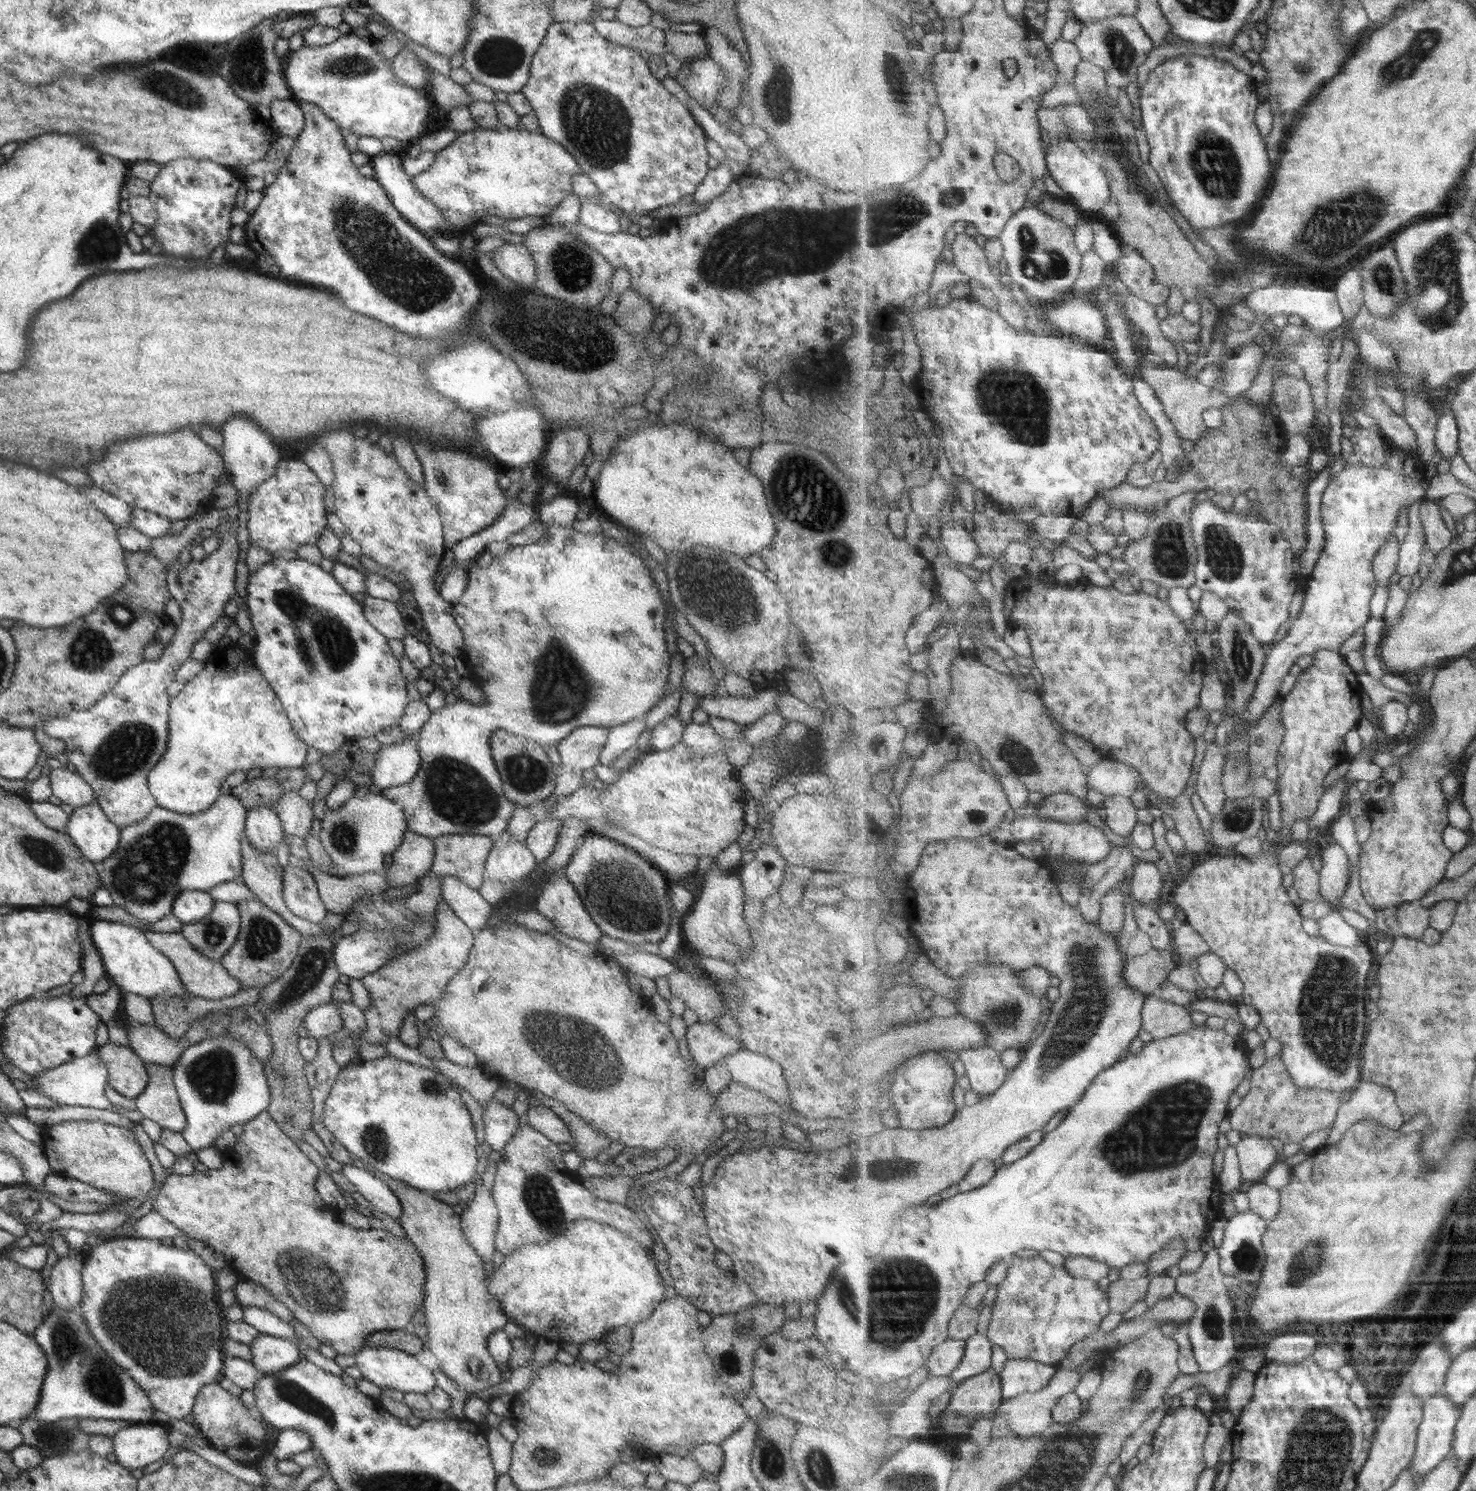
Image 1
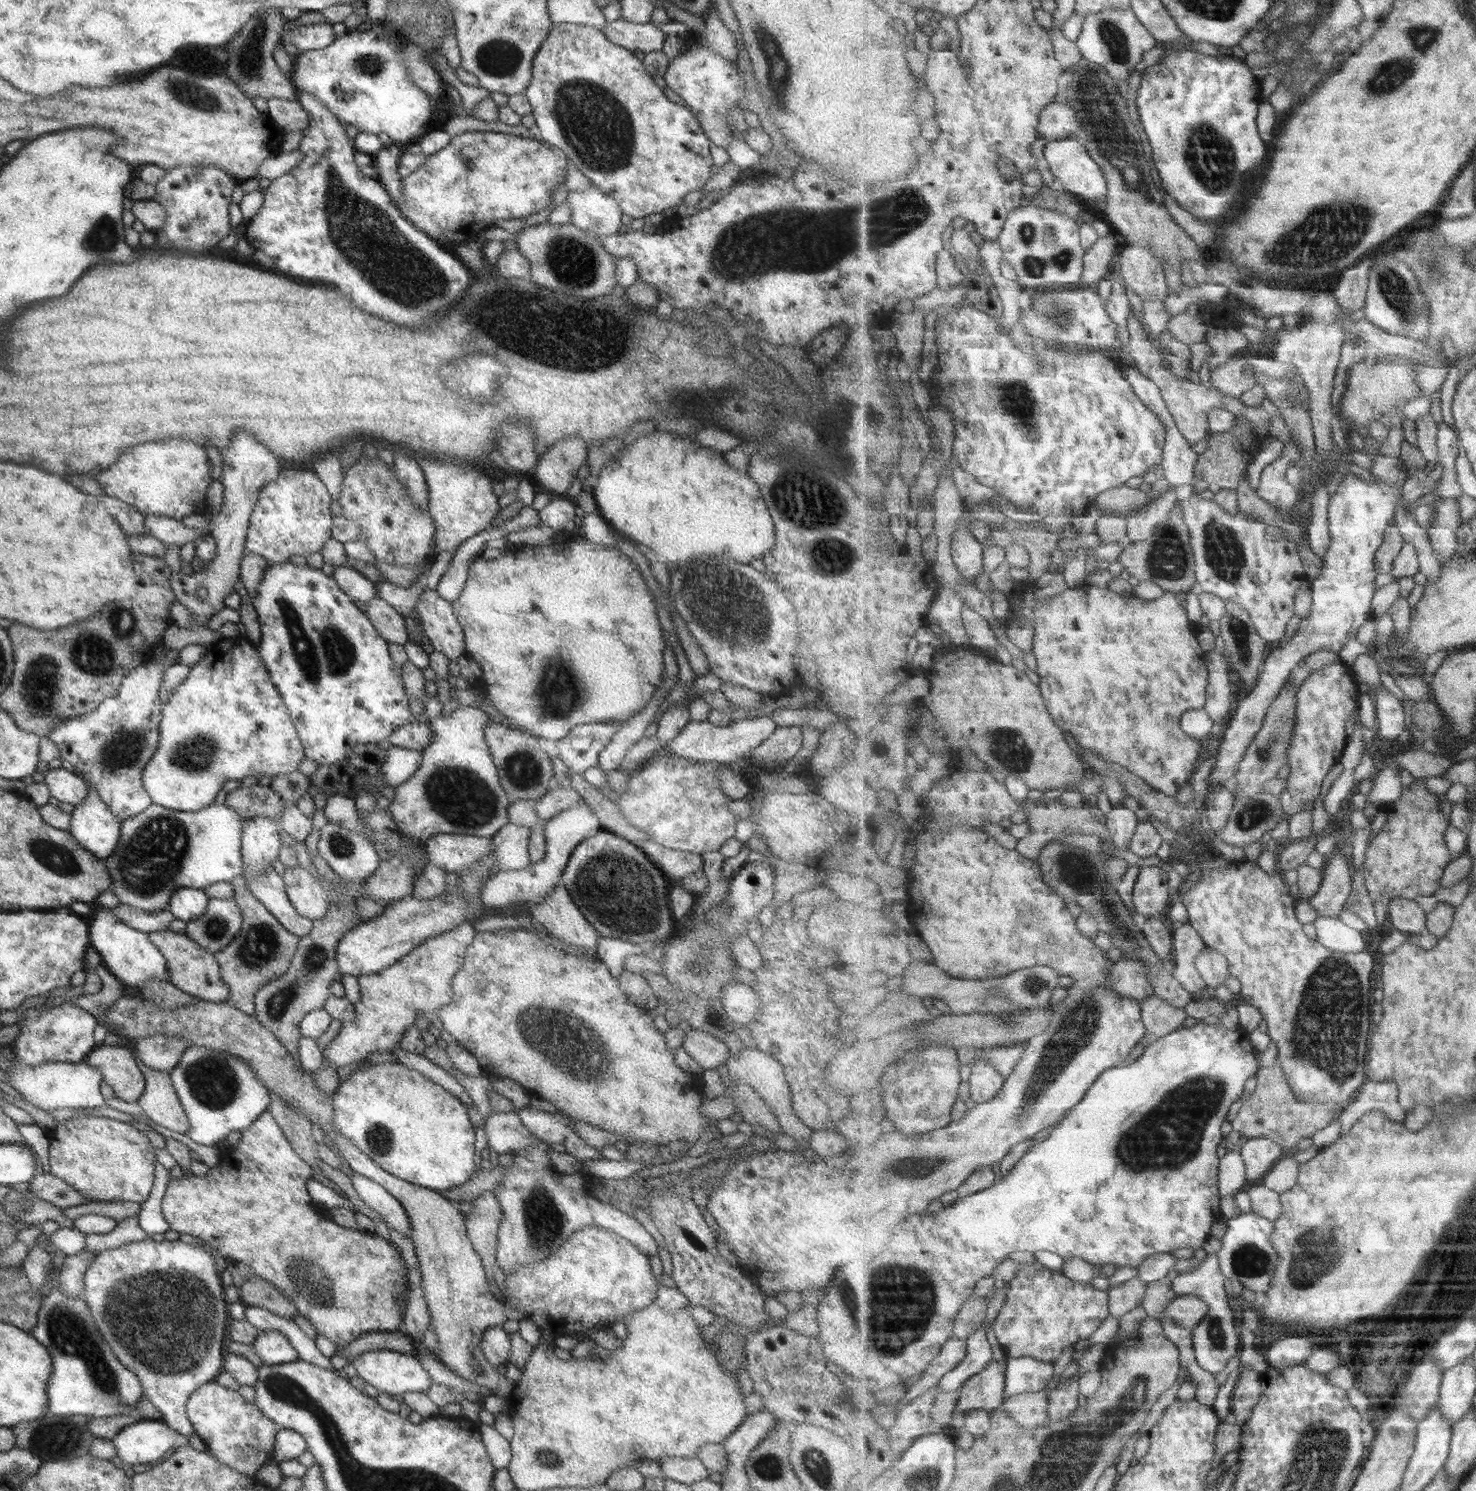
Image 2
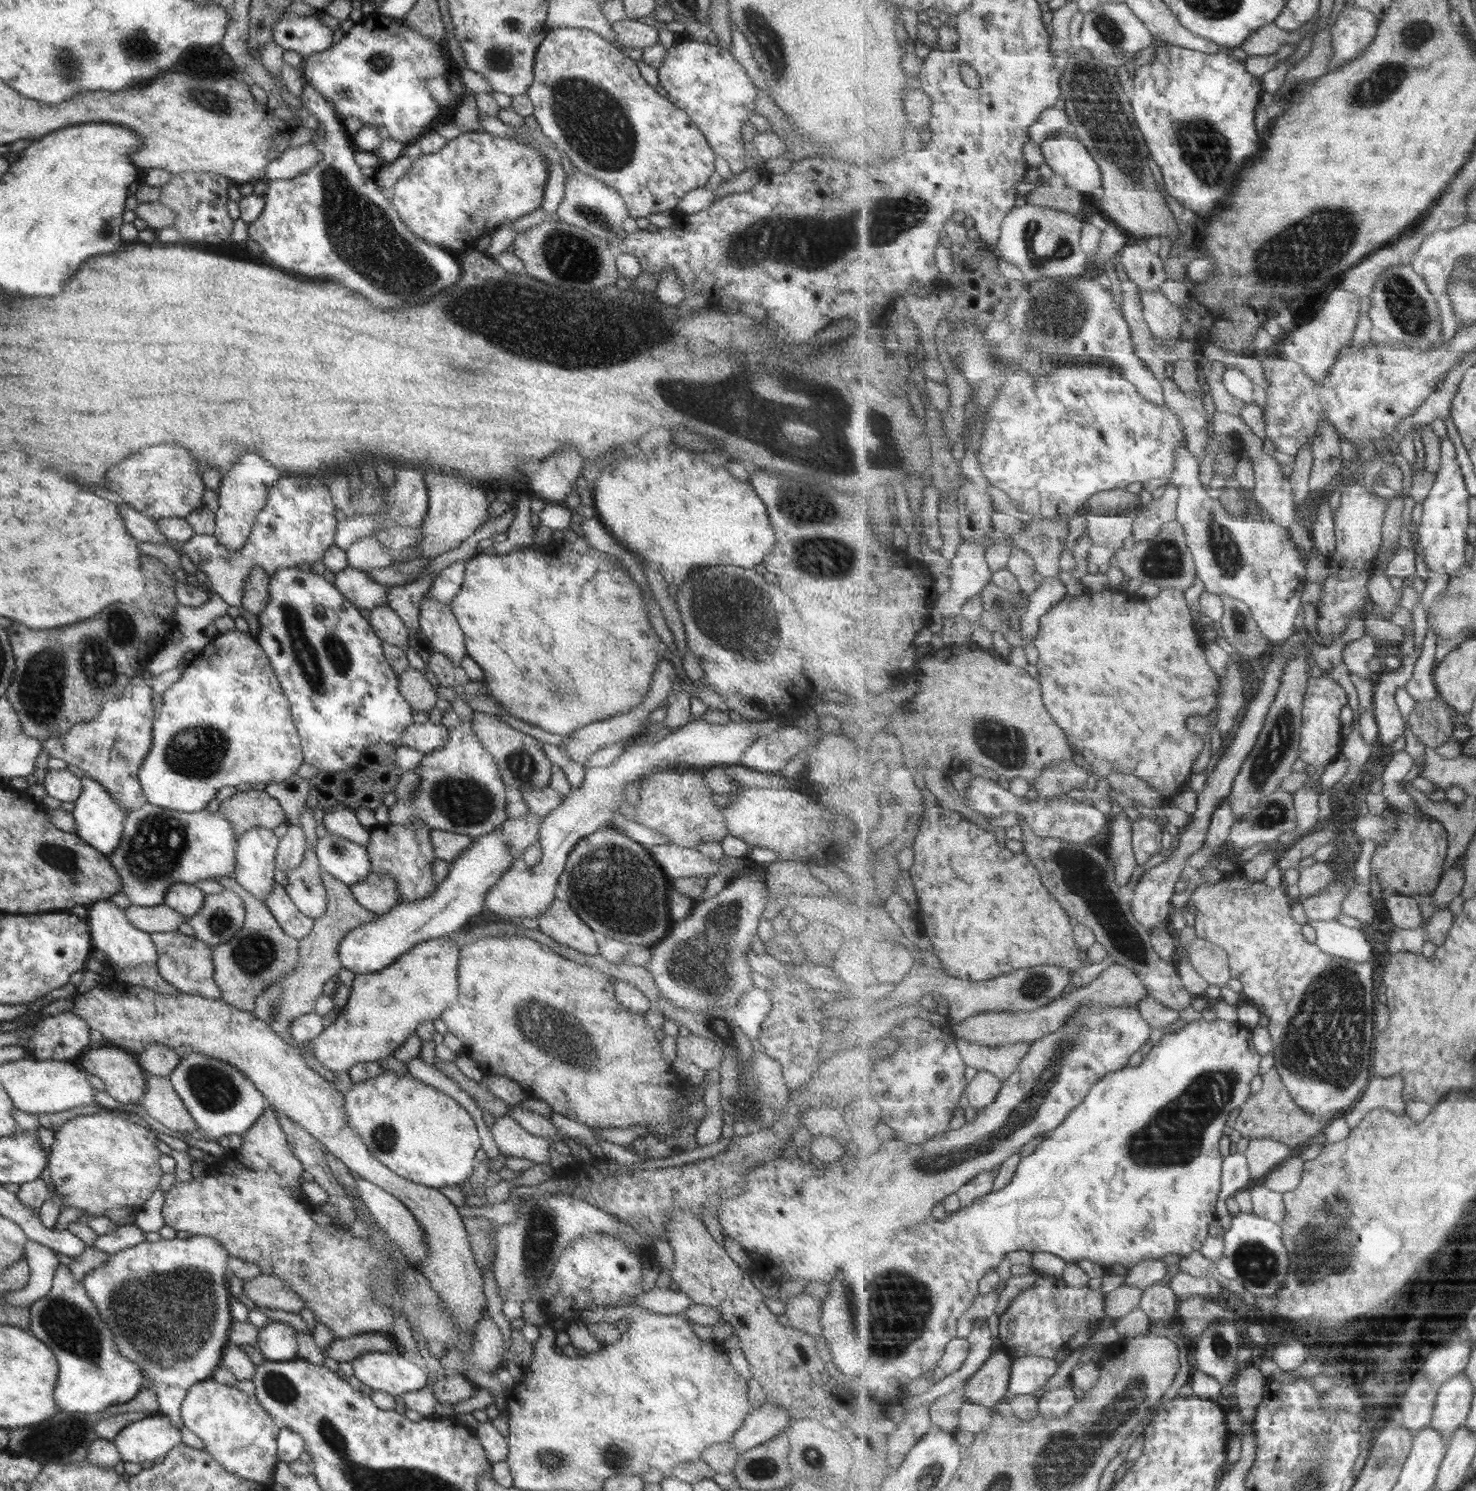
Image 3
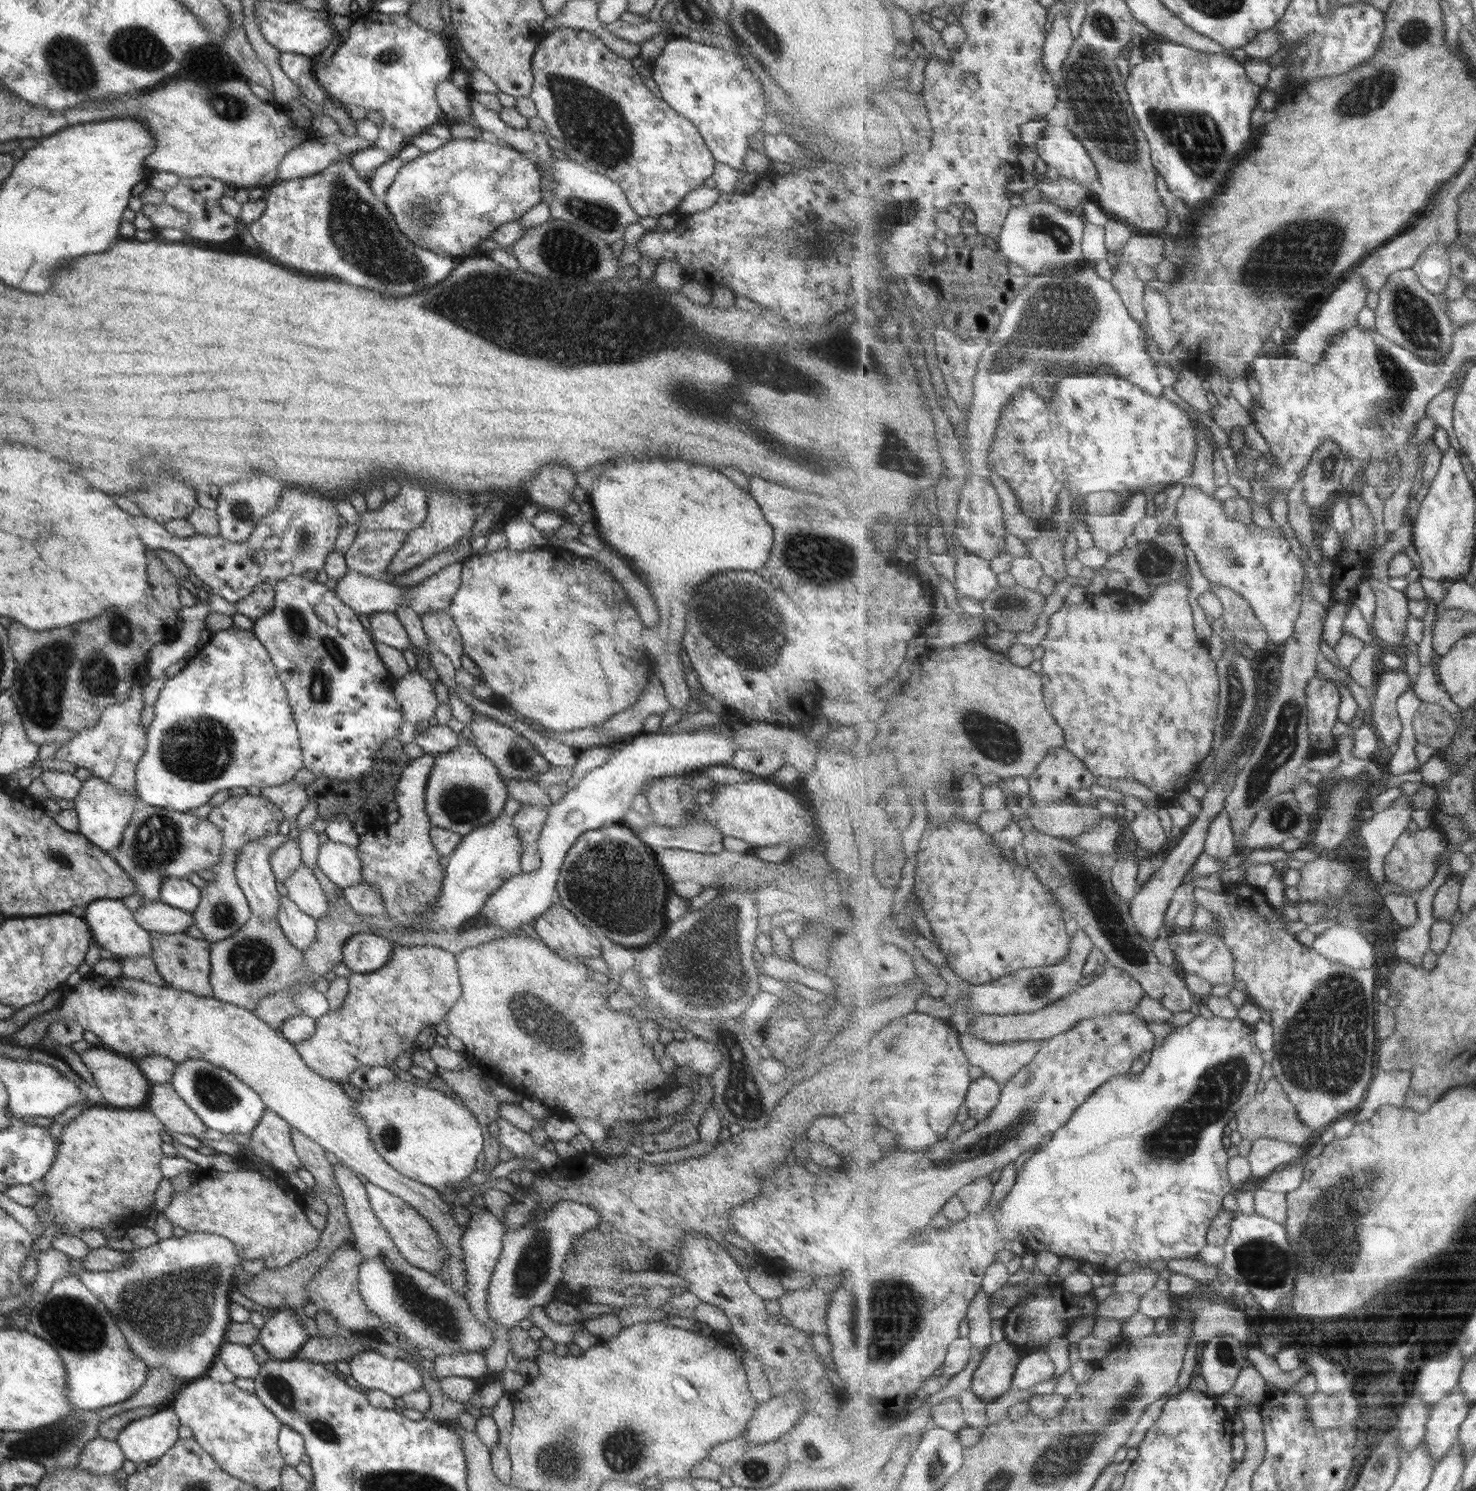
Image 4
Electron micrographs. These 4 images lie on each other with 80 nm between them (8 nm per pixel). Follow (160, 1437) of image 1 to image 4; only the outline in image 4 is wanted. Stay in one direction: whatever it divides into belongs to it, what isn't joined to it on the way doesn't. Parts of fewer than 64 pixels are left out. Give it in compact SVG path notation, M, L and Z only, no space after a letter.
M162 1406L152 1415L145 1418L135 1419L126 1424L117 1435L115 1440L119 1450L121 1450L125 1460L137 1463L147 1463L157 1461L171 1446L179 1440L177 1436L177 1426L180 1420L172 1407Z

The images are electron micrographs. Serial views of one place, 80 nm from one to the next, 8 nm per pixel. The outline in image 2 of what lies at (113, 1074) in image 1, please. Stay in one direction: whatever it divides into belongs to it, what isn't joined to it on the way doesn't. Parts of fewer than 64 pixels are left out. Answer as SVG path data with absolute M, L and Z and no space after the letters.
M98 1045L86 1054L83 1061L91 1068L97 1070L102 1080L105 1081L106 1085L112 1090L114 1098L126 1103L133 1103L141 1097L141 1093L145 1088L144 1076L137 1068L137 1060L133 1059L131 1052L128 1052L127 1049L117 1046Z

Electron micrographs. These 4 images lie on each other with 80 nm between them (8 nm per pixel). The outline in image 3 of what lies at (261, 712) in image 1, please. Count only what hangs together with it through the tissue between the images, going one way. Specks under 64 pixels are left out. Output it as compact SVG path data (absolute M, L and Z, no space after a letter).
M237 630L230 631L229 634L219 633L210 639L202 650L196 652L185 669L182 669L179 678L167 690L163 691L161 704L152 722L151 746L144 759L136 773L136 780L140 784L145 801L153 806L165 807L181 813L194 813L206 809L207 802L216 798L217 791L222 786L236 787L239 784L252 786L257 782L268 785L271 782L285 780L289 778L289 775L296 773L299 766L303 764L300 740L295 725L292 723L290 708L284 692L281 690L281 686L275 678L274 670L257 640L248 633Z

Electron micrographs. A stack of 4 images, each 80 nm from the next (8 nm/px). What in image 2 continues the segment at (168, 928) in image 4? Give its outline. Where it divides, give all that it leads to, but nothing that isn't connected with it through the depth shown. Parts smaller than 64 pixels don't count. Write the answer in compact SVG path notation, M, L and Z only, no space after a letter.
M117 905L113 909L108 908L119 920L133 930L140 933L149 934L151 932L161 932L167 930L169 922L175 917L168 908L157 912L145 912L127 905Z

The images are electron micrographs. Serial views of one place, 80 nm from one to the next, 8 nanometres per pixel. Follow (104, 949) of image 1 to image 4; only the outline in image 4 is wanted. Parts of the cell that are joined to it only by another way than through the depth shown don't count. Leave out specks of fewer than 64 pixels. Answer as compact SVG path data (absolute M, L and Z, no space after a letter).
M100 898L88 902L83 907L81 919L85 921L91 939L96 942L99 948L109 950L113 959L123 962L127 957L150 954L148 932L135 922L133 915L134 912L127 909L121 901Z

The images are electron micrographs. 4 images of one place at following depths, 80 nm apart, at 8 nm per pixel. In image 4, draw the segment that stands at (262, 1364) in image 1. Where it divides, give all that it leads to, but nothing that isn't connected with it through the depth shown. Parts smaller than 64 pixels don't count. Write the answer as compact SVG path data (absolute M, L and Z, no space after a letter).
M277 1307L258 1332L259 1344L270 1354L271 1360L289 1360L308 1338L299 1319L297 1308Z

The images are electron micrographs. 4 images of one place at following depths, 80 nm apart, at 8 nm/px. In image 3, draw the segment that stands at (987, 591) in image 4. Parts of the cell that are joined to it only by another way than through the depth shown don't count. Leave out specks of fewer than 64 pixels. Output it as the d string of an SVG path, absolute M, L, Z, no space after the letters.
M963 540L957 557L951 561L949 590L936 598L936 611L942 618L957 618L970 598L980 596L989 586L993 572L986 559L986 548Z

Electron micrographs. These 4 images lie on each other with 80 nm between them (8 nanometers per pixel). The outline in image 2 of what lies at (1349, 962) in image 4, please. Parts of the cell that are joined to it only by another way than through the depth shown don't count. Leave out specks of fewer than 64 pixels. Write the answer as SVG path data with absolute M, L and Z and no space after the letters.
M1317 916L1313 921L1318 941L1333 952L1365 952L1367 944L1359 930L1343 924L1337 916Z

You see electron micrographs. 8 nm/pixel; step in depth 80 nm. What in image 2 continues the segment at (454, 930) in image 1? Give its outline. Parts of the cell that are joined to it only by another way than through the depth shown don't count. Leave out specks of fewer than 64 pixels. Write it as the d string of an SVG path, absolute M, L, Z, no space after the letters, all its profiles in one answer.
M461 922L446 930L443 934L427 937L421 944L413 947L393 965L383 968L376 974L357 977L361 1000L353 1004L355 1018L341 1024L339 1032L325 1044L322 1058L326 1058L333 1066L347 1066L359 1060L366 1060L371 1053L390 1053L395 1044L399 1044L408 1028L413 1026L417 1016L432 1017L438 1009L451 1002L451 981L464 962L465 949L473 940L474 930L469 922Z

